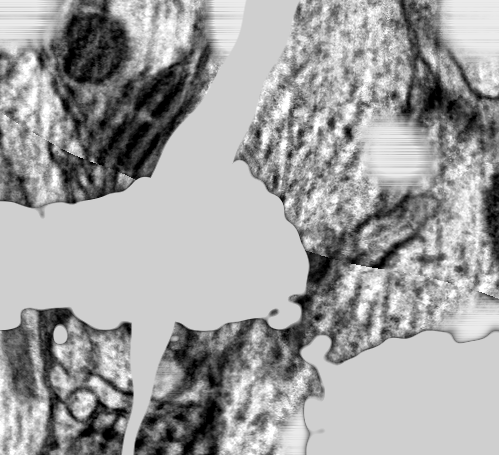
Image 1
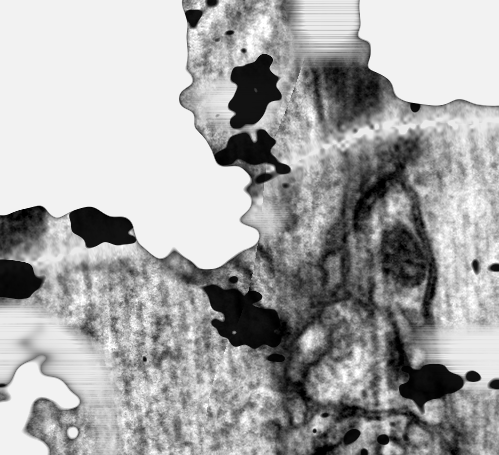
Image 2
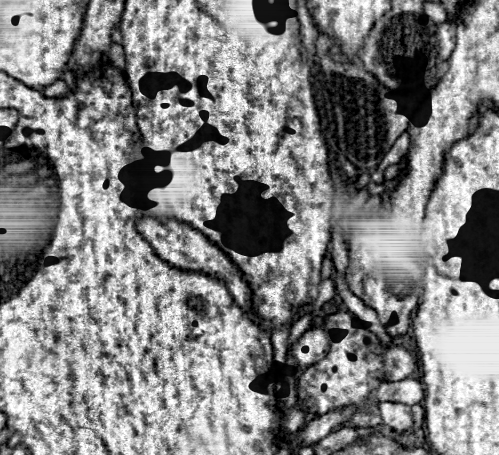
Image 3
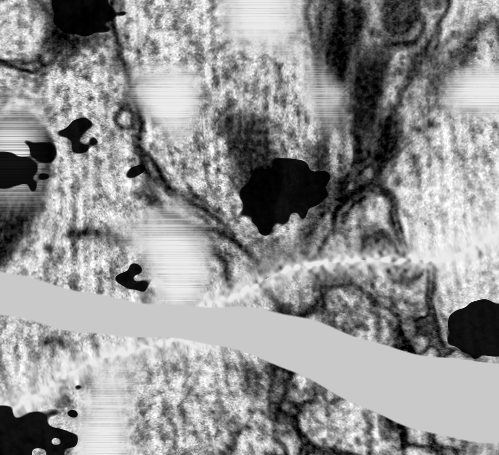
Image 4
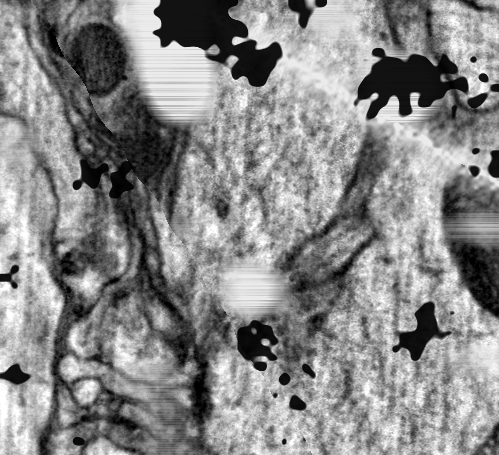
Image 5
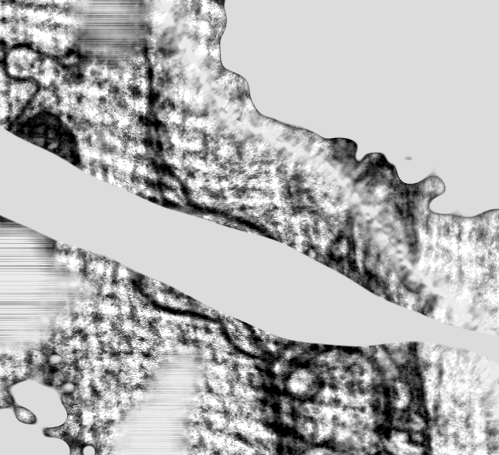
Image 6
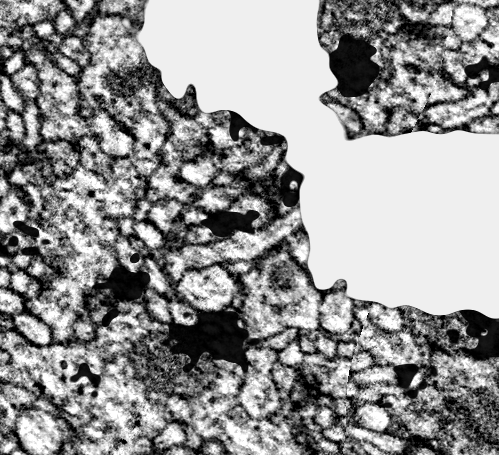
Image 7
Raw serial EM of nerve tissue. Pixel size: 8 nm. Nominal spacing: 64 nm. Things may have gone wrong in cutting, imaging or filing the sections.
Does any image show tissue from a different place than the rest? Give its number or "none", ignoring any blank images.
7

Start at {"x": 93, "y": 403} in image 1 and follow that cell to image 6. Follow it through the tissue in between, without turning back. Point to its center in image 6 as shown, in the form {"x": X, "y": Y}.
{"x": 398, "y": 443}

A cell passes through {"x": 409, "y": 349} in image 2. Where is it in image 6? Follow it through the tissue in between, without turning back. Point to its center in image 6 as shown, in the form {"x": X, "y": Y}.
{"x": 400, "y": 397}

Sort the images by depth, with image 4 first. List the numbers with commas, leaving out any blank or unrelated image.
4, 2, 6, 3, 5, 1

